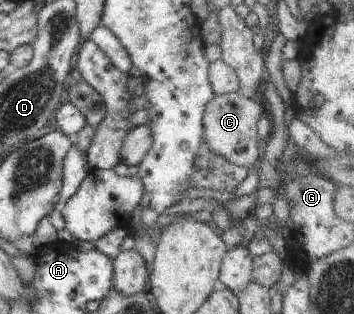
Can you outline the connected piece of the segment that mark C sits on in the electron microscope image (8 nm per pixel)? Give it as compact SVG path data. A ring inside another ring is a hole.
M241 93L215 94L204 108L204 141L208 142L212 152L224 156L228 162L243 168L252 168L263 152L257 126L264 115L268 115L266 104L257 99L250 99Z

